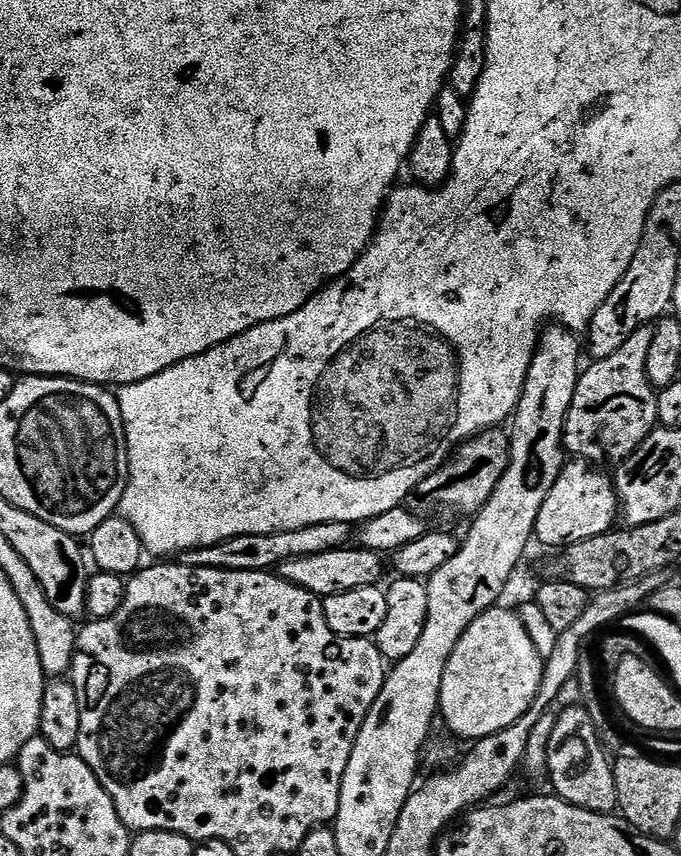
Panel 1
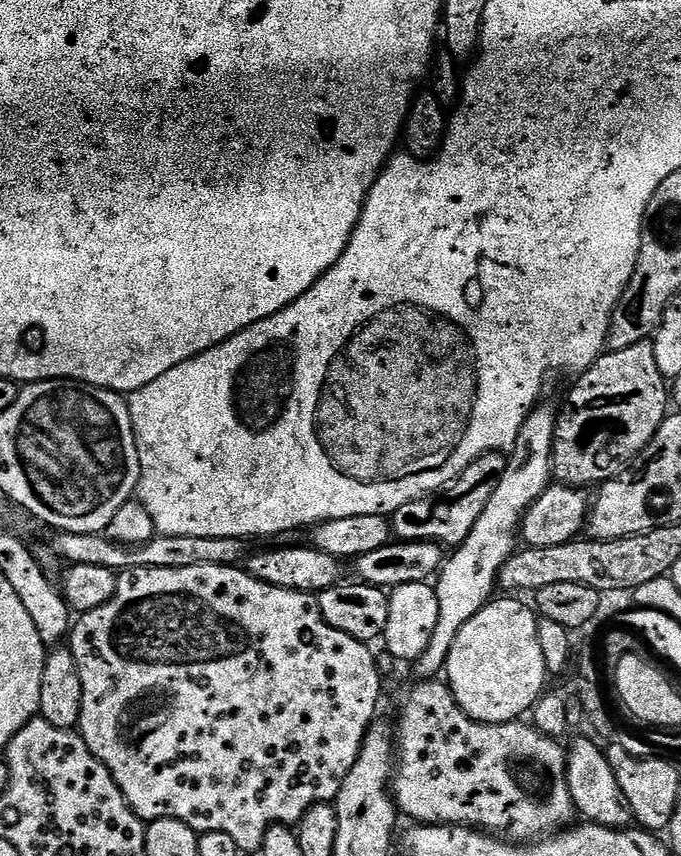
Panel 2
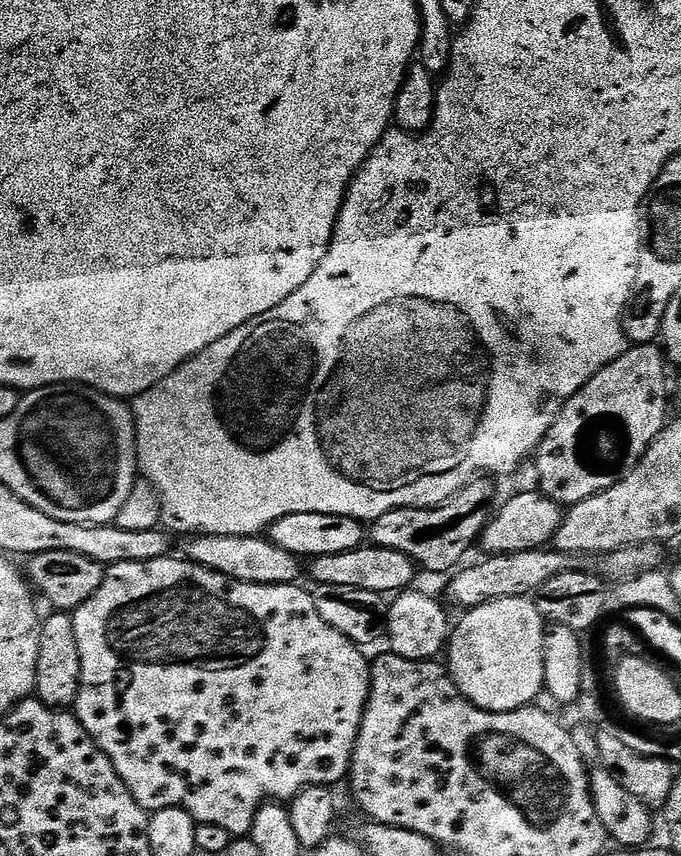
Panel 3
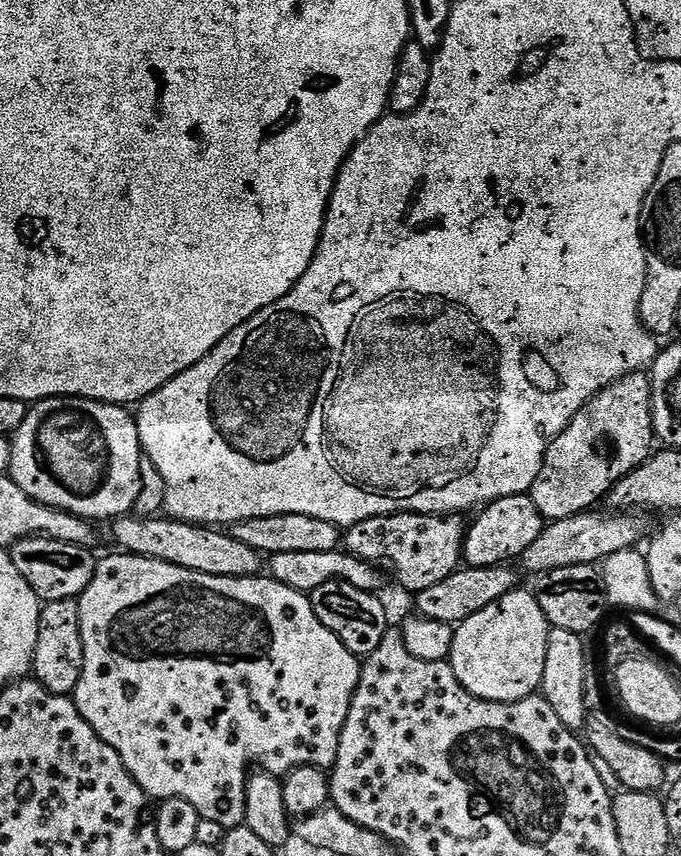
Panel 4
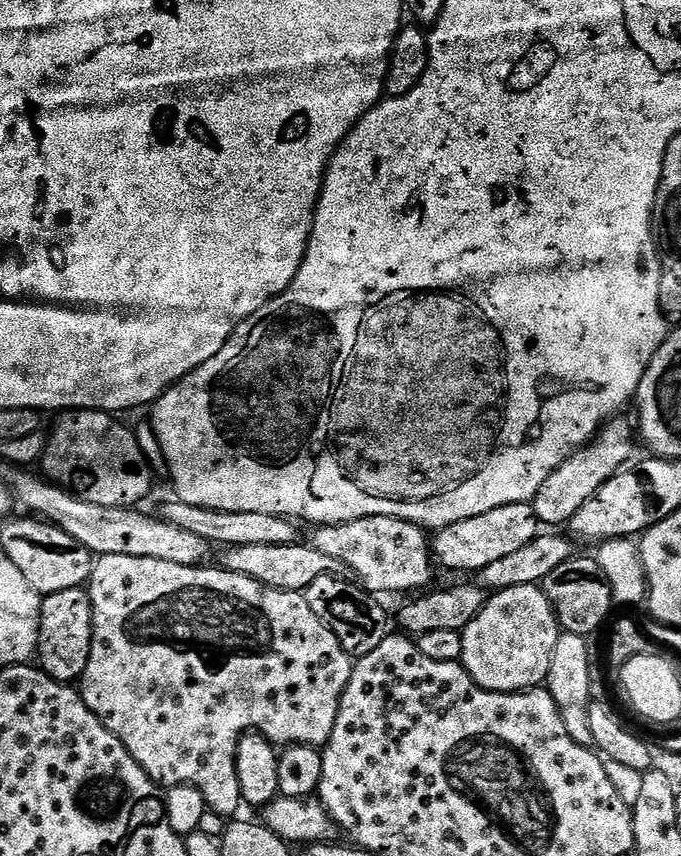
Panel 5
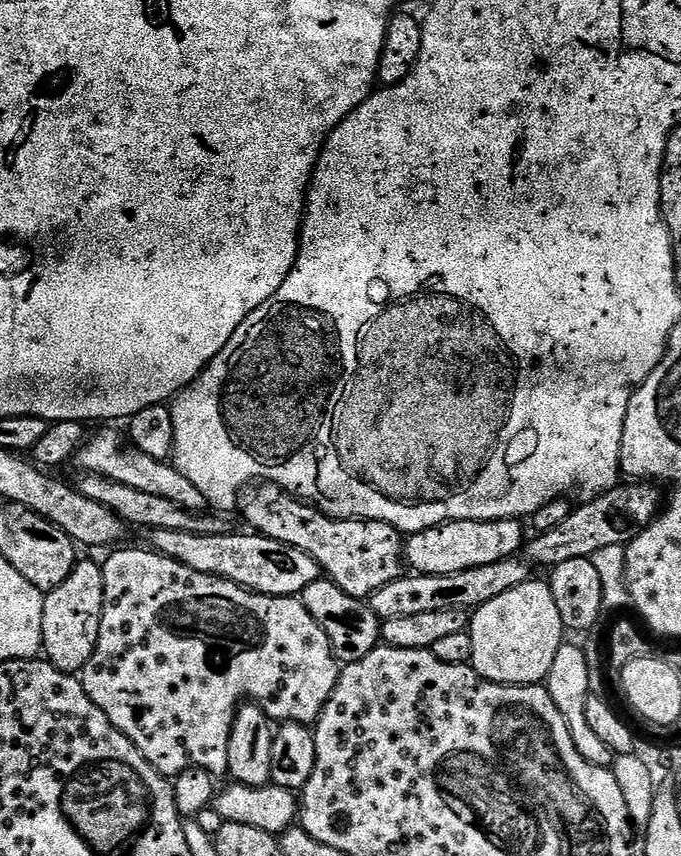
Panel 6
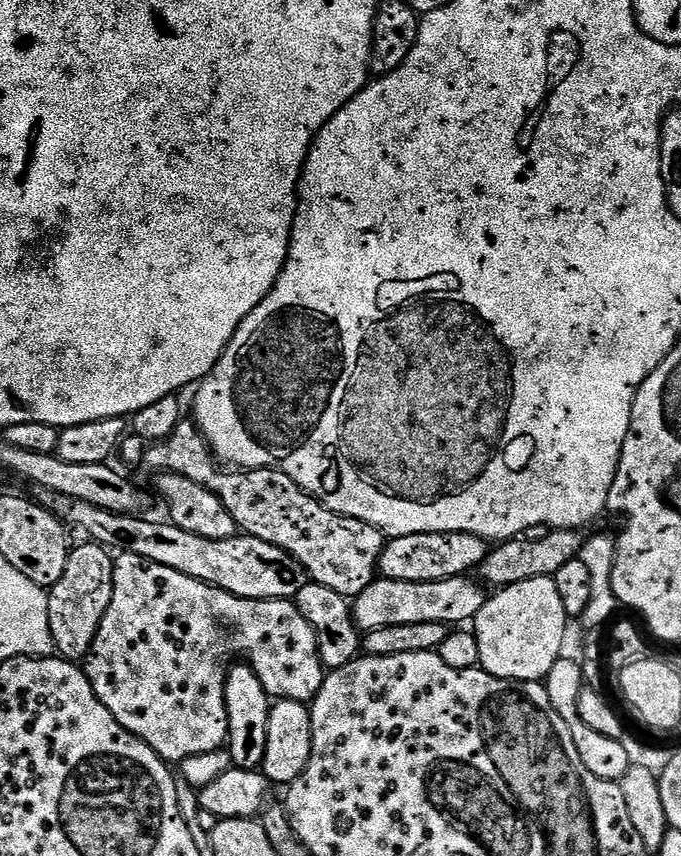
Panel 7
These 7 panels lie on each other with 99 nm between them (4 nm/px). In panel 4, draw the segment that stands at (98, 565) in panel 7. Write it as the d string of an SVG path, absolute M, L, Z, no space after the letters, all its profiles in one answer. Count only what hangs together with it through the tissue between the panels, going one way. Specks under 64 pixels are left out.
M49 600L40 609L38 646L34 646L32 672L46 690L59 696L72 696L84 669L82 630L80 629L80 602L75 600Z

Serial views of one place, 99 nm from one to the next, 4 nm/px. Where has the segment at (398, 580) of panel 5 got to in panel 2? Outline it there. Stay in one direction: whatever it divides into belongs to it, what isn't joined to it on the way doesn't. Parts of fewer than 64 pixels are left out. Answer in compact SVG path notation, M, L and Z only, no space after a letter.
M491 452L470 462L470 466L466 466L466 470L451 487L436 498L441 498L441 500L436 500L433 504L428 498L412 500L406 506L391 513L390 523L393 537L400 542L421 540L441 546L449 546L448 544L458 546L466 542L470 530L474 530L474 522L478 522L482 510L486 510L486 502L490 502L490 494L494 494L498 482L502 482L502 474L507 465L507 459L498 452Z

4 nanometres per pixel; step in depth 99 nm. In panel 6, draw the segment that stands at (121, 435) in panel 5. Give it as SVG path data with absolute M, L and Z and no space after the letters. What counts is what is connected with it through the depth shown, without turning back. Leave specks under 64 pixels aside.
M104 426L96 437L85 439L84 445L76 453L75 463L84 467L85 473L94 476L105 476L111 480L122 482L122 486L131 486L133 490L143 490L145 494L154 494L158 498L170 498L179 508L184 508L188 512L203 513L206 508L206 501L202 490L186 478L171 463L150 458L150 454L142 454L123 435L115 432L115 427Z

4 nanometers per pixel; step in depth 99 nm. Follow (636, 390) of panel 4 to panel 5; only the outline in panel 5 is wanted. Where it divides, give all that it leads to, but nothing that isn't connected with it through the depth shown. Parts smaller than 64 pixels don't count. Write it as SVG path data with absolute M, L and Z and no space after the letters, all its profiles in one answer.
M620 419L609 420L596 433L596 439L591 444L573 452L566 458L566 462L562 462L562 466L558 466L558 470L554 470L554 474L550 474L550 478L546 478L546 482L542 482L542 490L538 490L538 494L530 501L541 525L567 525L568 521L574 518L574 514L578 514L578 509L590 498L594 498L601 486L633 459L631 456L634 428Z

